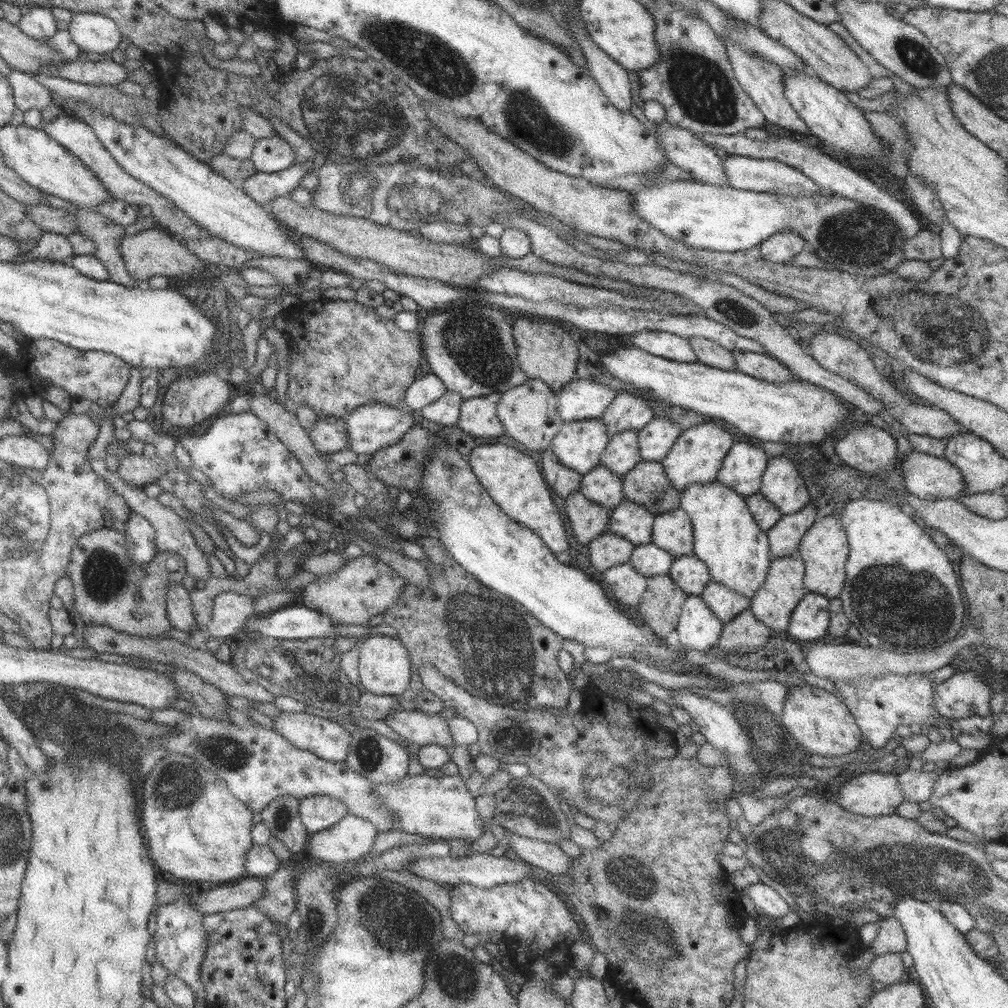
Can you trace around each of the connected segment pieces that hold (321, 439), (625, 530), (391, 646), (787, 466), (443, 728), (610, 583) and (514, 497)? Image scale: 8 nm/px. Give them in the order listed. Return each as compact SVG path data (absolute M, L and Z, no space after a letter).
M334 415L317 418L317 422L309 430L309 438L321 454L333 455L348 450L350 446L344 418Z
M624 498L610 516L609 527L613 534L628 540L635 546L653 543L652 530L656 514L644 506Z
M374 634L369 636L359 647L360 684L368 692L380 694L380 696L402 695L409 688L412 680L410 670L411 656L408 648L402 644L400 639L390 636Z
M784 456L769 460L759 492L783 515L794 514L811 502L805 481L798 476L794 464Z
M398 708L396 712L388 714L384 722L409 744L418 744L421 747L428 744L446 748L455 747L450 725L439 713L428 714L418 710Z
M630 562L618 564L606 569L602 576L606 586L610 588L614 600L620 606L637 607L647 589L646 576L638 574Z
M501 443L477 446L467 460L480 484L512 520L532 530L556 556L558 552L566 552L570 548L562 514L552 500L552 488L544 480L536 460L516 448Z

